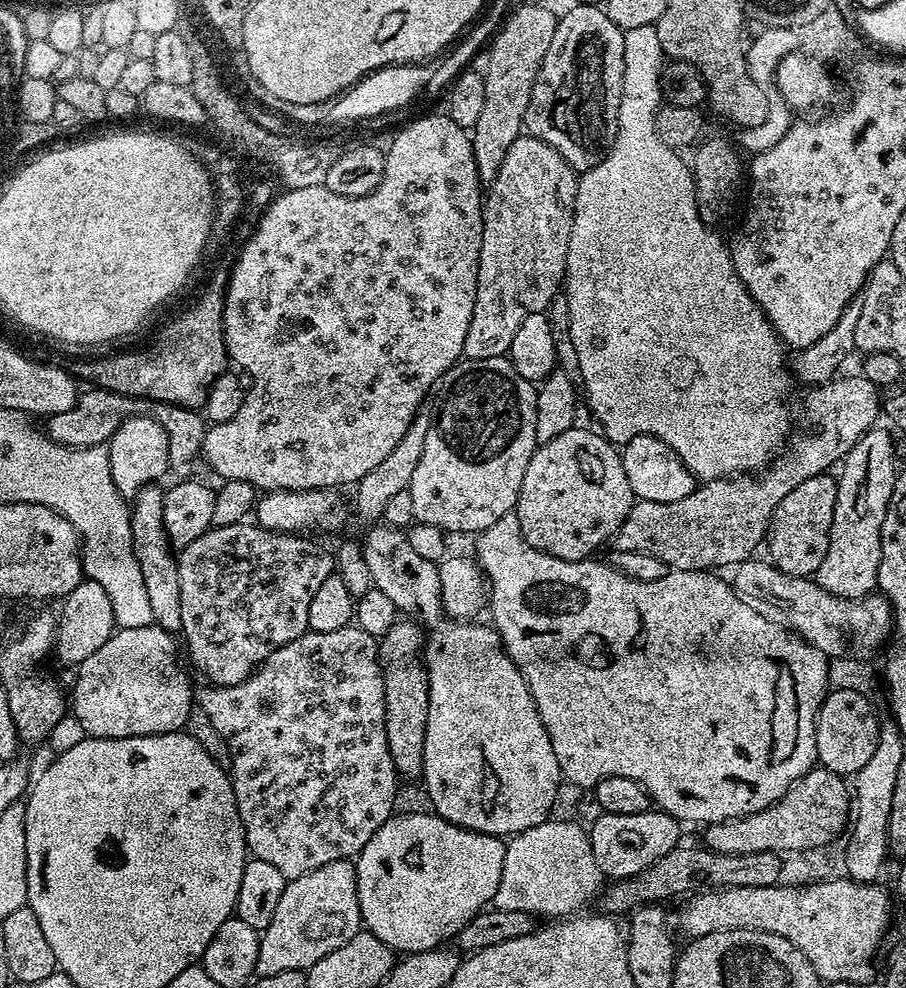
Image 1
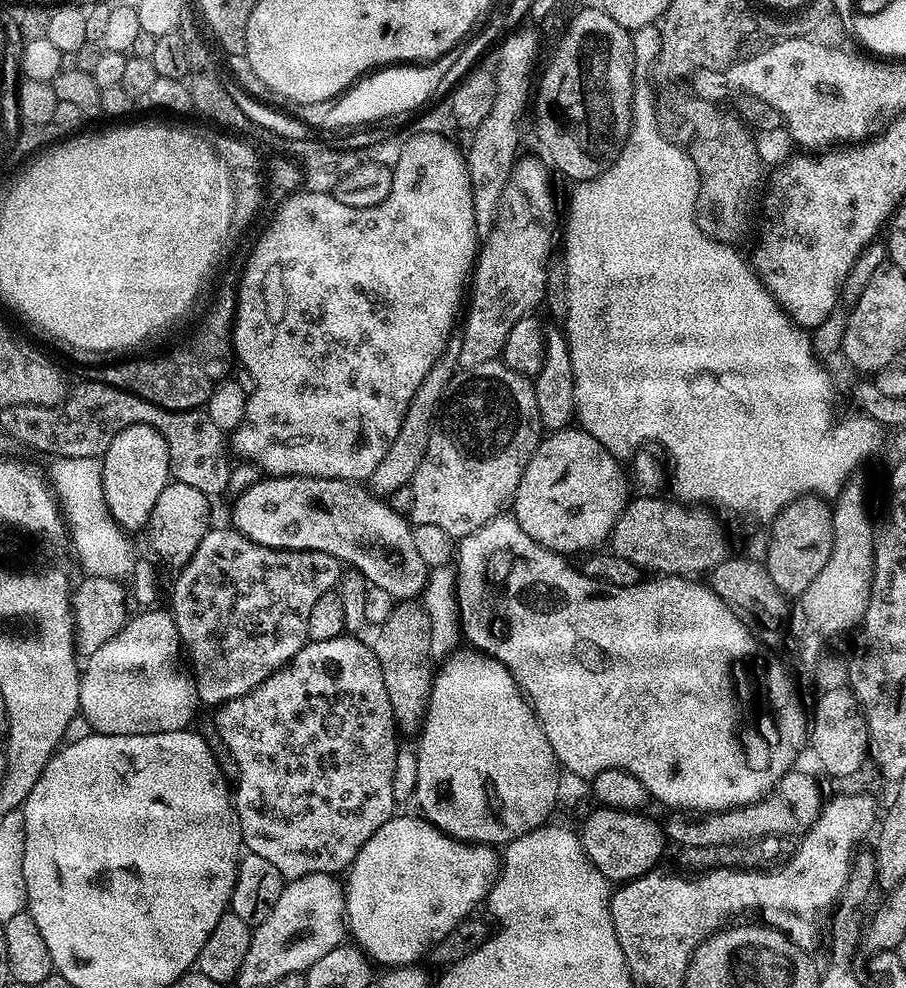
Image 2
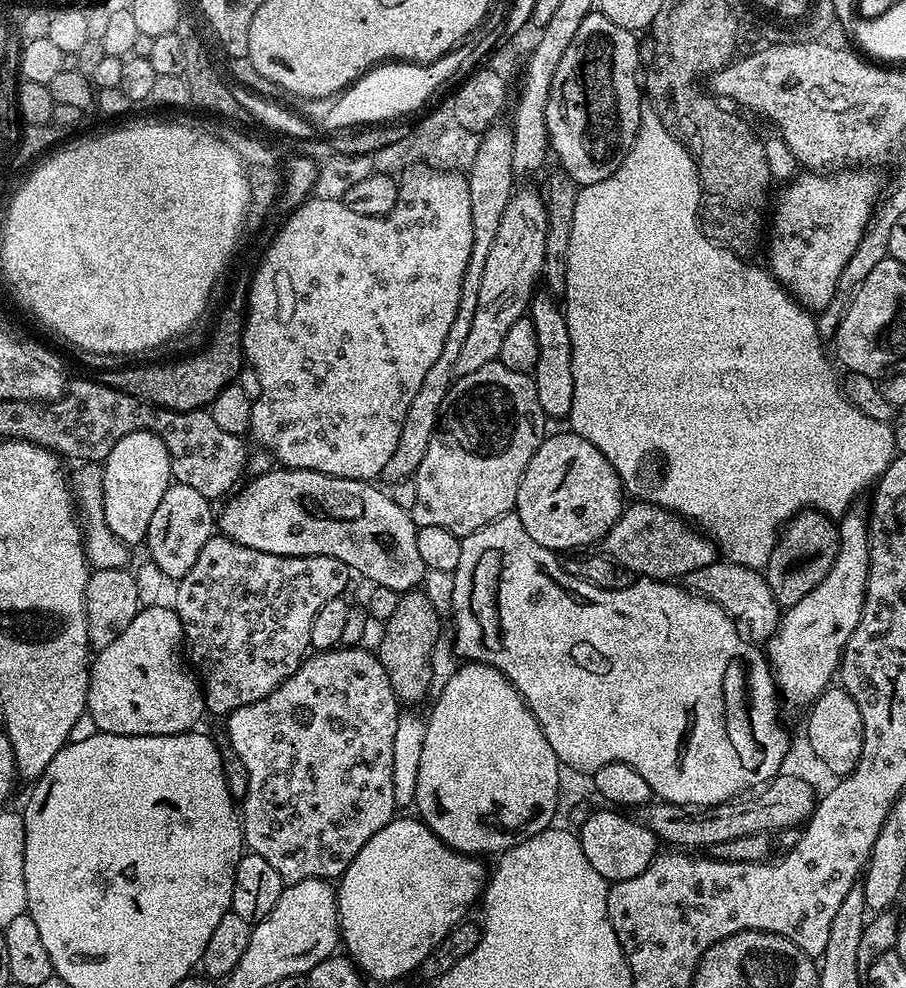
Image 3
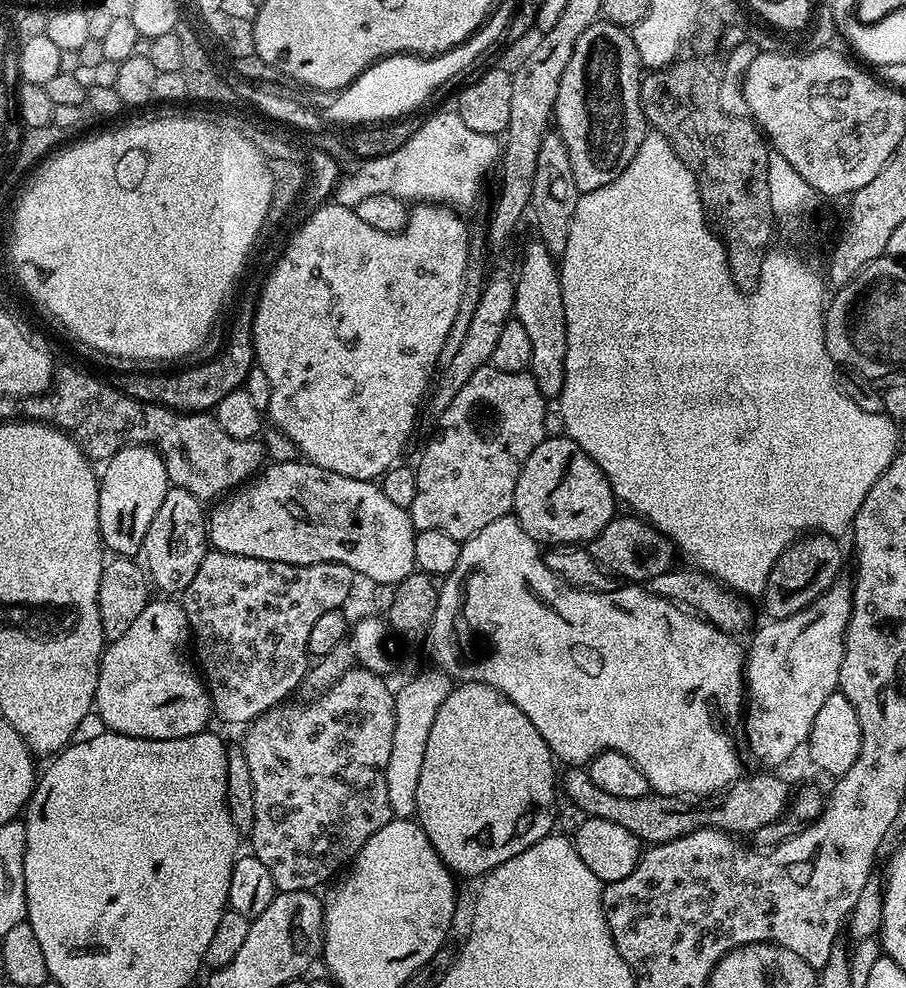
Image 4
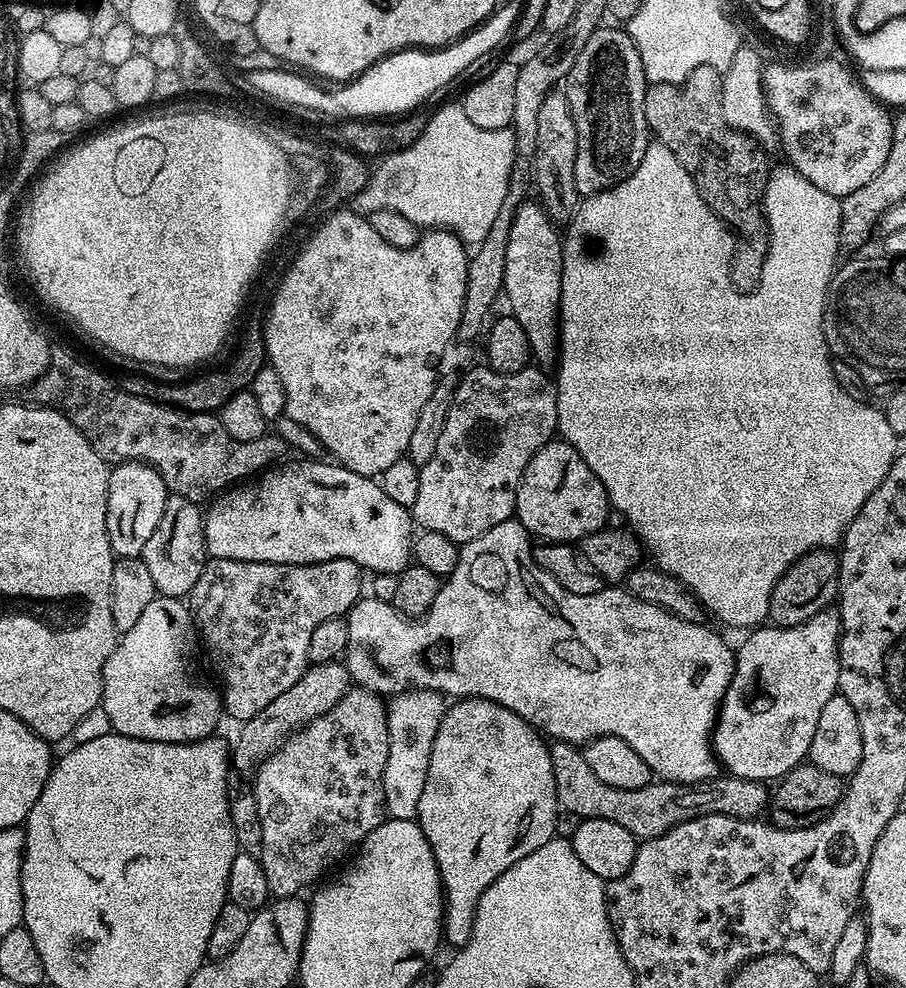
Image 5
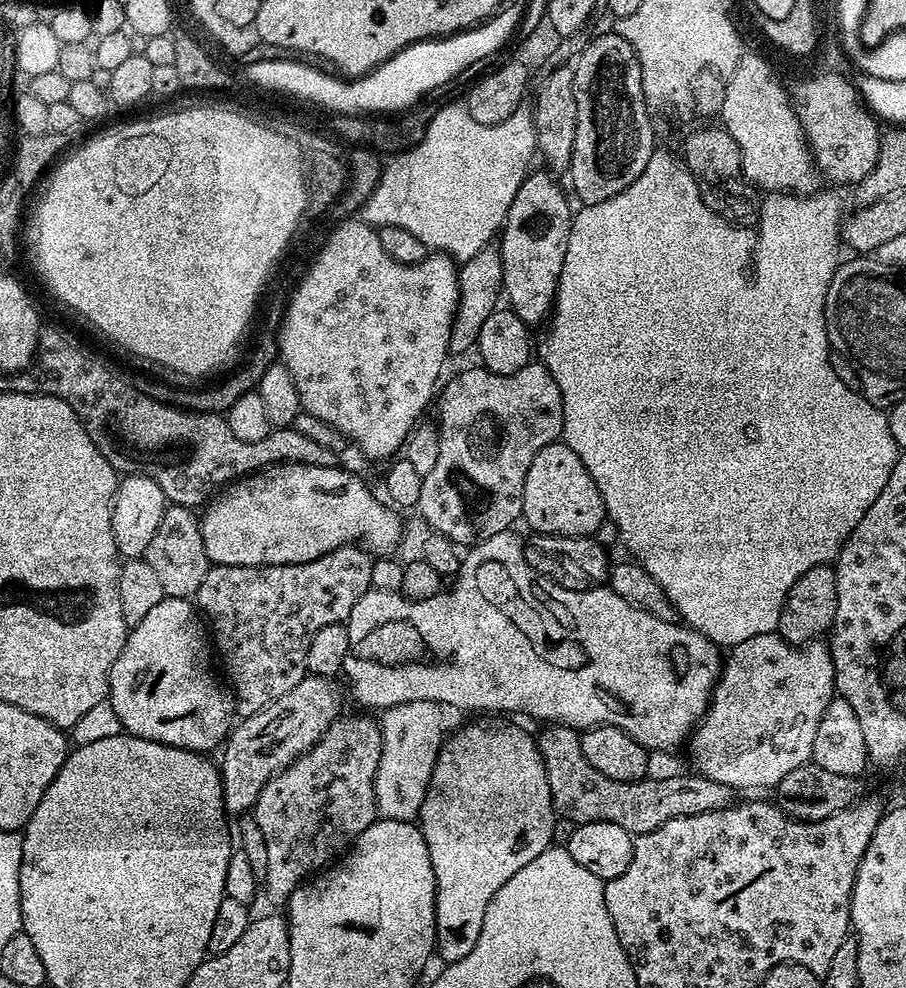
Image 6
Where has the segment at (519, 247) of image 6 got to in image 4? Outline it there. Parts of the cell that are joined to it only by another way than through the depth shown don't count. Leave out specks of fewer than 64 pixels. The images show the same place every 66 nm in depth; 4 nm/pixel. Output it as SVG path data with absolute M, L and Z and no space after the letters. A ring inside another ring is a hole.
M533 238L520 256L520 273L515 273L516 307L514 318L526 326L530 337L530 366L528 372L538 382L545 398L559 397L566 382L566 306L562 302L562 286L558 260L539 238Z

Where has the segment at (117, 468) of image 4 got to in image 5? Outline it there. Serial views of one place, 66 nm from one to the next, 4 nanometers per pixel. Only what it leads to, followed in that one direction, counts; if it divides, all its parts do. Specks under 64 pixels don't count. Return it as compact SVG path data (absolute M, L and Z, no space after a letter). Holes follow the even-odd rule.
M125 460L108 473L108 497L106 498L106 530L113 553L120 558L136 558L141 555L154 534L162 510L170 493L164 485L164 476L151 464L139 460Z

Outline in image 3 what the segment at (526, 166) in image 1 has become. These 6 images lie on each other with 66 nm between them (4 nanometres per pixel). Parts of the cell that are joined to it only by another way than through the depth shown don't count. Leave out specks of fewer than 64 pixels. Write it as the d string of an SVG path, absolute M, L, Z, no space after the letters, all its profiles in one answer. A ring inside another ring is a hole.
M514 194L510 198L506 210L502 210L502 222L498 222L498 238L494 238L494 246L490 246L490 255L486 257L486 270L482 273L482 286L478 289L478 306L474 309L474 322L470 326L470 335L467 336L465 344L462 345L462 351L458 354L456 376L474 374L474 370L493 363L499 357L500 351L502 350L502 341L505 340L506 333L510 331L510 326L514 326L514 322L518 322L518 318L522 318L529 311L532 297L537 295L538 292L536 283L539 285L542 280L543 259L546 255L547 224L547 210L545 208L544 197L540 194L536 194L536 196L520 196L520 194Z

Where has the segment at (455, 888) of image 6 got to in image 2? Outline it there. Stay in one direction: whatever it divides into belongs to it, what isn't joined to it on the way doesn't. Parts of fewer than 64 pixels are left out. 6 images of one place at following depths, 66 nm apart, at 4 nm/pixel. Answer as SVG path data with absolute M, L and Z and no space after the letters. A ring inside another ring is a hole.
M471 646L461 647L452 652L447 659L435 669L432 678L432 693L428 699L428 712L424 716L420 741L414 751L414 763L417 768L416 791L414 804L417 804L419 815L442 829L447 836L455 840L467 840L469 844L491 844L493 846L507 846L511 840L522 838L522 834L533 832L535 828L545 827L549 823L548 815L556 808L556 795L560 792L560 776L562 769L556 763L554 750L550 750L550 742L546 742L546 734L542 730L540 720L533 712L531 704L520 690L519 684L512 676L512 672L503 662L487 652L479 651Z

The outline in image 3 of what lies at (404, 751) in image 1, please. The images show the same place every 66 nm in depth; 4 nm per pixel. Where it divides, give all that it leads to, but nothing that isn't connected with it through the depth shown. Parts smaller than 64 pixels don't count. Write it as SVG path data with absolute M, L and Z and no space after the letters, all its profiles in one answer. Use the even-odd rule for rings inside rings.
M423 590L403 593L398 610L383 621L384 637L380 640L378 655L382 666L388 671L390 686L401 705L416 704L431 689L431 651L437 637L442 634L441 615L430 602Z

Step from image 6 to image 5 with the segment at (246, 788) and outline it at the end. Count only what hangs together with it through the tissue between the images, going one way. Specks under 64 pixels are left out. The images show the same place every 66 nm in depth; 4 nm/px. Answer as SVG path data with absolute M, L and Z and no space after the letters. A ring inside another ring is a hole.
M341 661L309 665L302 678L290 686L289 690L280 694L274 702L270 702L265 710L241 725L238 740L232 748L231 763L240 770L253 771L261 761L276 751L284 740L299 731L314 718L325 716L340 701L351 687L352 679L347 665Z

